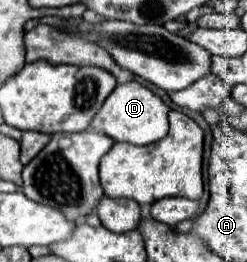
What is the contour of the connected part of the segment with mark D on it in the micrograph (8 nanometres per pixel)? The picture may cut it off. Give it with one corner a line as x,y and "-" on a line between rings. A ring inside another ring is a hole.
132,80
112,90
112,94
98,110
98,114
92,118
90,128
110,136
114,142
130,142
136,146
146,146
168,134
168,106
146,86

